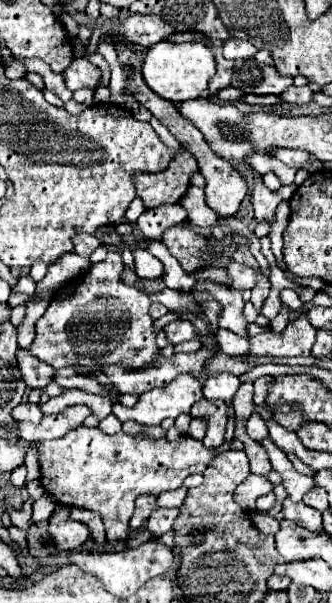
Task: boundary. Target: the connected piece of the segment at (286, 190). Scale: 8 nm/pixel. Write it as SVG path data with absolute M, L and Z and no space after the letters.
M252 171L252 205L254 205L254 213L256 213L256 221L262 223L266 221L268 225L274 223L274 215L276 215L276 207L284 201L290 199L292 193L296 191L296 185L284 185L280 189L280 193L272 193L270 189L266 189L266 185L262 183L260 175L256 171Z

